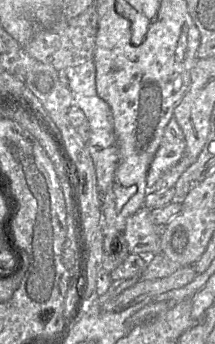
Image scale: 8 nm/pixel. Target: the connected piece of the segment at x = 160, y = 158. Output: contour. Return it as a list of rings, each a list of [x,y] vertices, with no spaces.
[[[172,116],[165,127],[161,144],[147,172],[147,192],[164,172],[169,170],[181,159],[185,146],[186,140],[184,133],[176,119]]]

